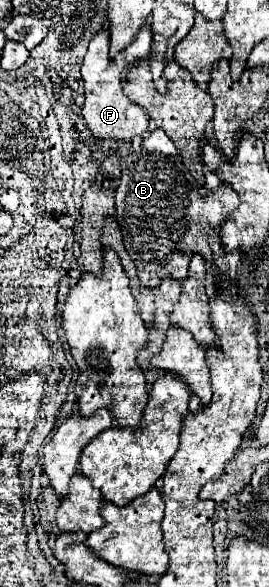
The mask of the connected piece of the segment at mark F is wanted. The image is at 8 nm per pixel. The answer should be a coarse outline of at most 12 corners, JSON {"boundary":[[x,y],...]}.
{"boundary":[[149,24],[115,60],[99,30],[83,58],[83,120],[95,138],[145,138],[149,116],[121,90],[151,50]]}

